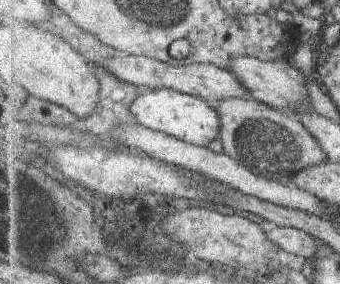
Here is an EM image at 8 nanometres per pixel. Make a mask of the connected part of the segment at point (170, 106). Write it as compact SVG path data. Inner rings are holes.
M171 88L149 90L141 97L137 97L132 103L132 112L136 116L137 123L191 145L207 147L222 134L222 116L219 115L216 105L209 104L198 96L184 94Z

